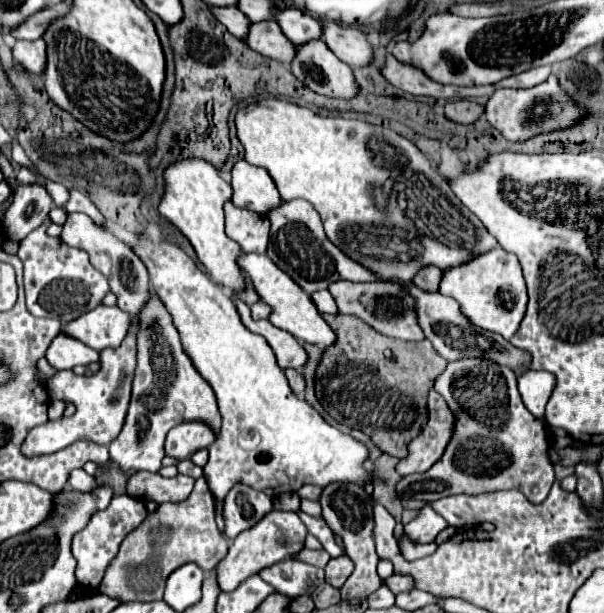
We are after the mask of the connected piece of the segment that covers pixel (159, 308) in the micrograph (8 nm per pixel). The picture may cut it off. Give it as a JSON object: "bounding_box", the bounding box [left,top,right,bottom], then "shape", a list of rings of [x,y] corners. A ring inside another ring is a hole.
{"bounding_box":[109,295,219,473],"shape":[[[153,295],[149,303],[145,305],[141,313],[141,331],[137,337],[137,369],[135,369],[135,379],[133,379],[133,395],[131,395],[131,405],[127,413],[127,421],[123,425],[123,431],[119,437],[109,445],[109,451],[115,451],[115,463],[123,473],[135,473],[135,471],[159,471],[161,461],[163,461],[163,439],[179,423],[187,421],[203,421],[211,425],[215,435],[219,435],[219,409],[217,409],[217,399],[211,389],[211,385],[199,375],[199,371],[193,367],[191,359],[185,355],[181,347],[179,333],[171,321],[171,315],[167,313],[165,305]]]}

